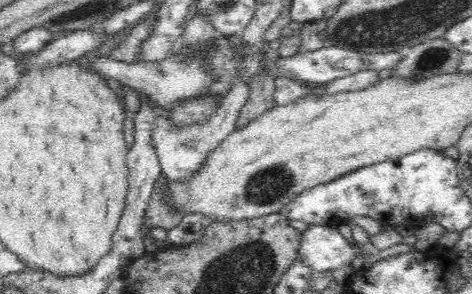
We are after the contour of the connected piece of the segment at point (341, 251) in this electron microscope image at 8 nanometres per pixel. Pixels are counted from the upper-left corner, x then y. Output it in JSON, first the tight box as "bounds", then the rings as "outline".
{"bounds":[298,225,365,273],"outline":[[[312,225],[302,235],[298,258],[320,273],[350,265],[358,255],[365,253],[361,246],[352,245],[330,225]]]}

